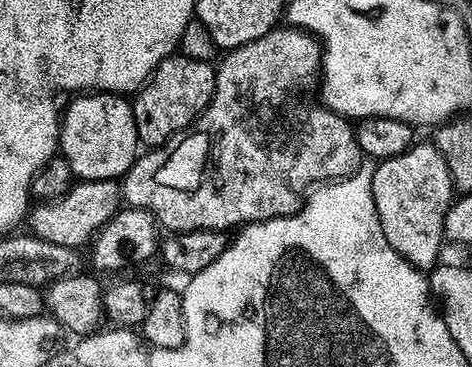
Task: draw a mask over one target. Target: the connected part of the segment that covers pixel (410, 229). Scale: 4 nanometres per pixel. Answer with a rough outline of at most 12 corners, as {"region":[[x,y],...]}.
{"region":[[432,142],[373,168],[381,232],[415,268],[446,238],[453,179]]}

